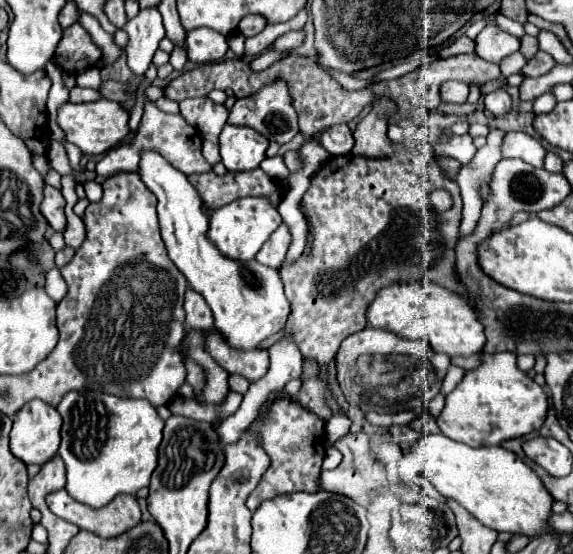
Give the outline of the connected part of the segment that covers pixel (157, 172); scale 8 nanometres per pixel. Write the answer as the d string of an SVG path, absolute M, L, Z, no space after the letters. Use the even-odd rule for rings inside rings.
M144 152L140 176L158 198L158 222L170 260L186 276L190 288L200 292L214 314L214 328L236 350L258 350L260 344L282 332L290 316L290 302L276 268L256 260L238 262L224 258L208 240L208 214L202 212L202 200L188 184L186 176L172 168L160 154Z

